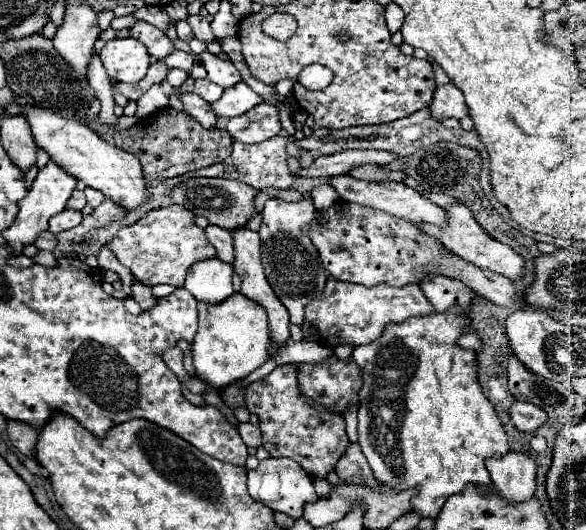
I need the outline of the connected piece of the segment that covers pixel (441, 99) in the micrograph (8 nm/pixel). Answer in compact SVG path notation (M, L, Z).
M451 83L437 87L433 93L433 101L429 105L429 111L431 111L431 117L437 121L443 121L449 117L463 119L467 115L463 93L457 87L453 87Z

